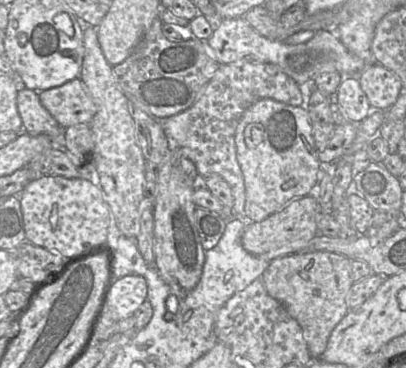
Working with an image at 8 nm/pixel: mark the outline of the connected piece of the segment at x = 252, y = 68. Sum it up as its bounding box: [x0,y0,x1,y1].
[159,63,302,217]

